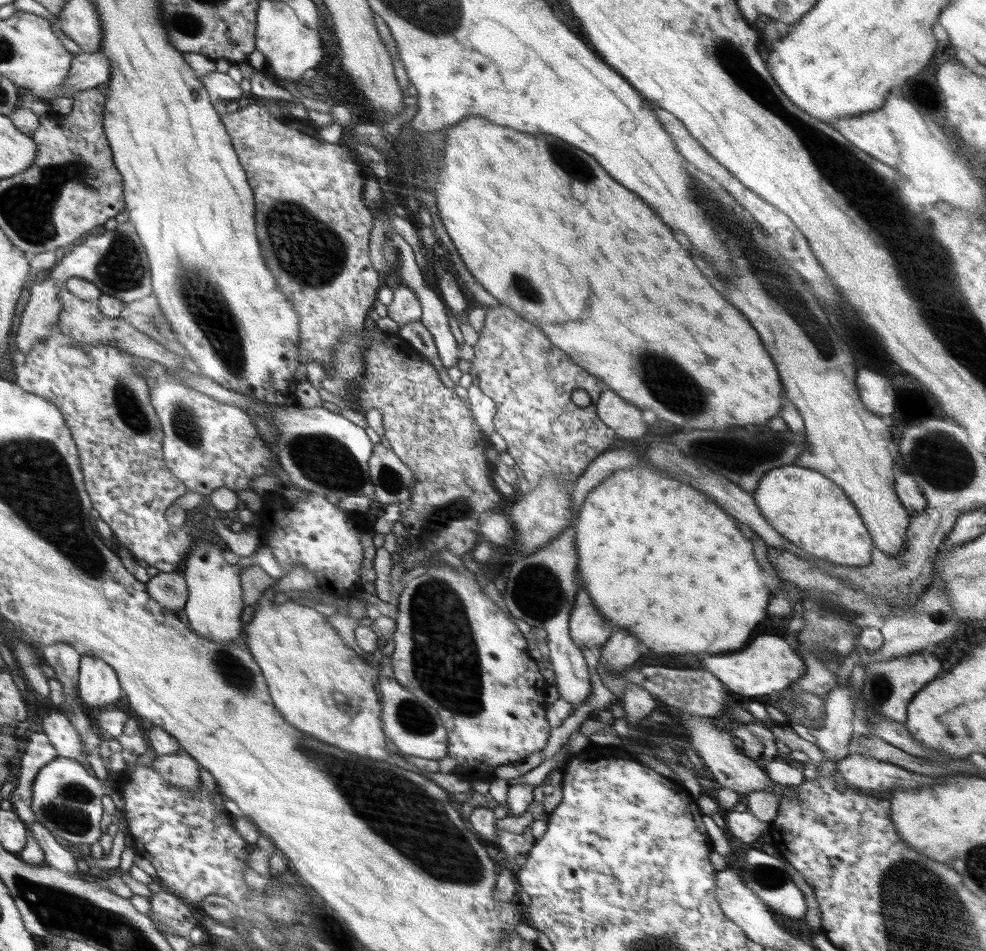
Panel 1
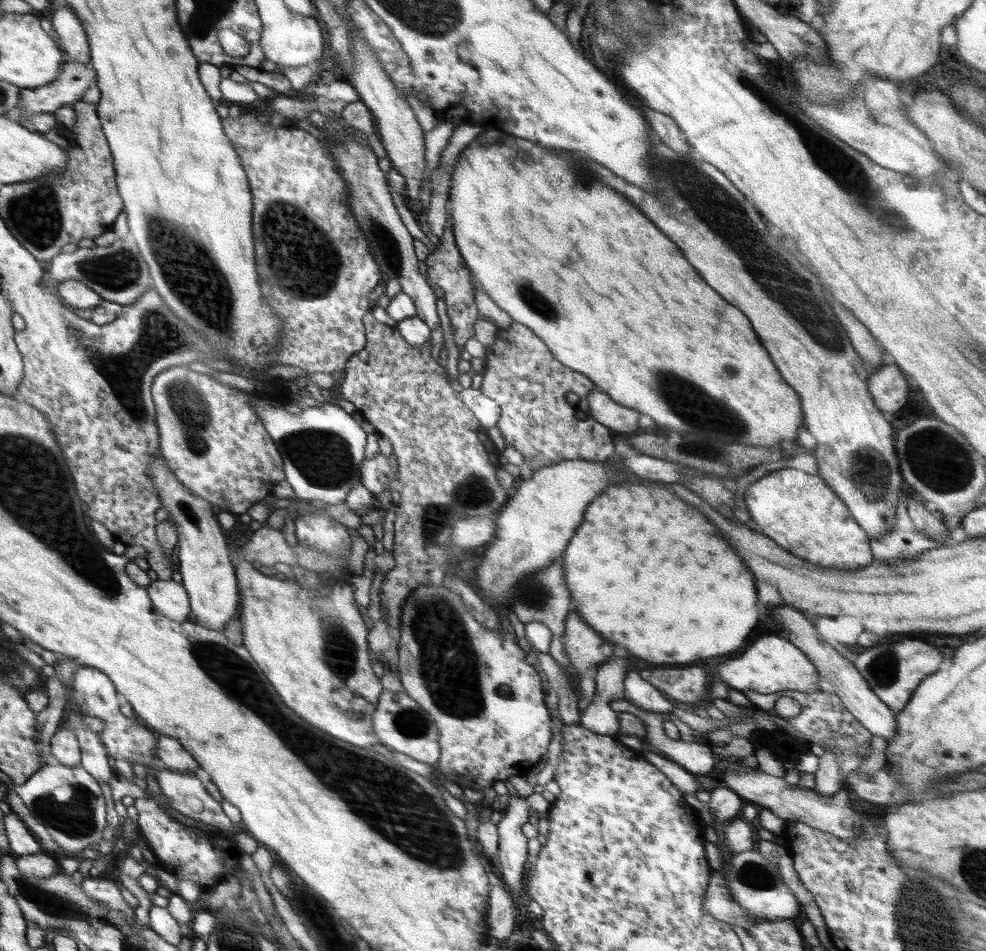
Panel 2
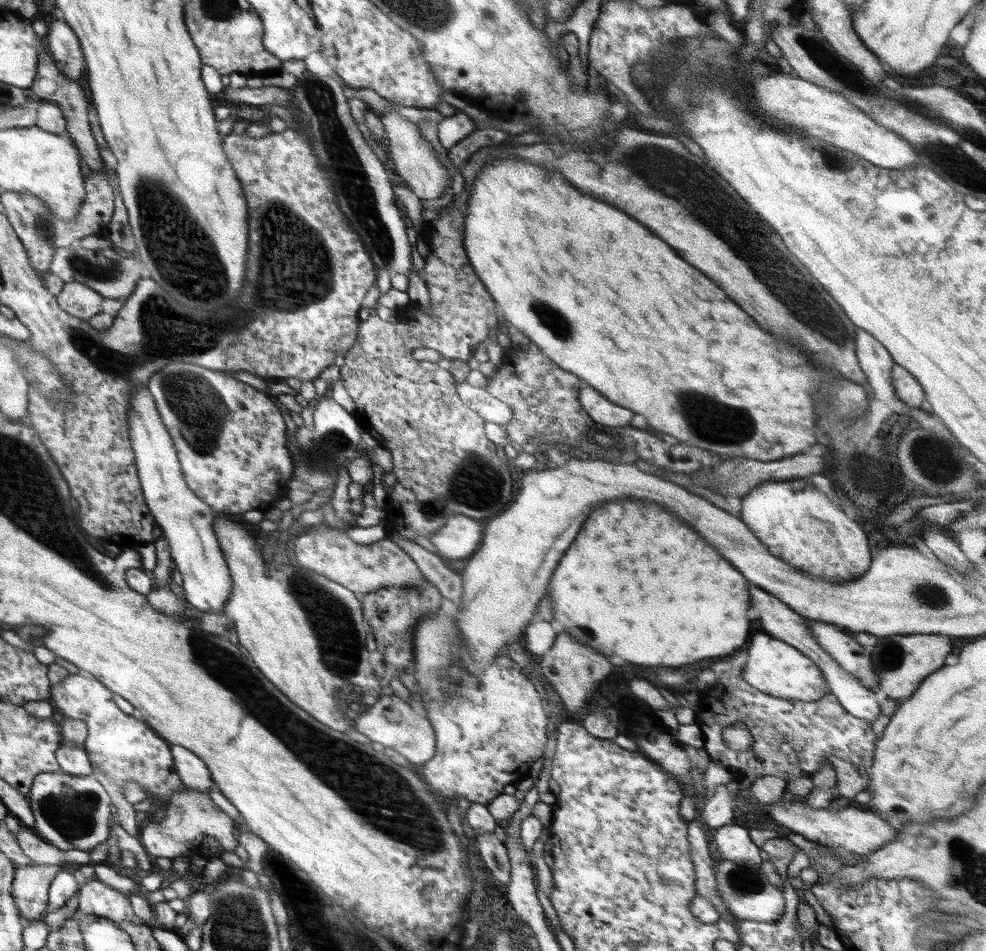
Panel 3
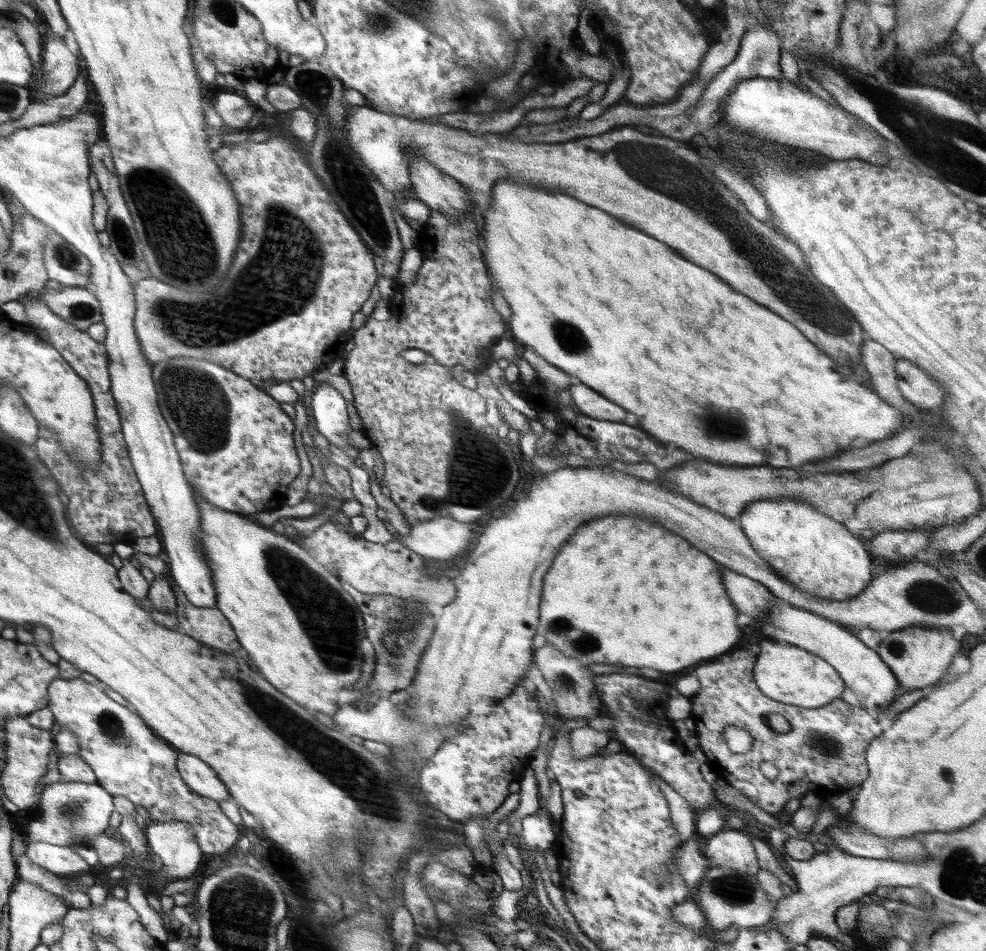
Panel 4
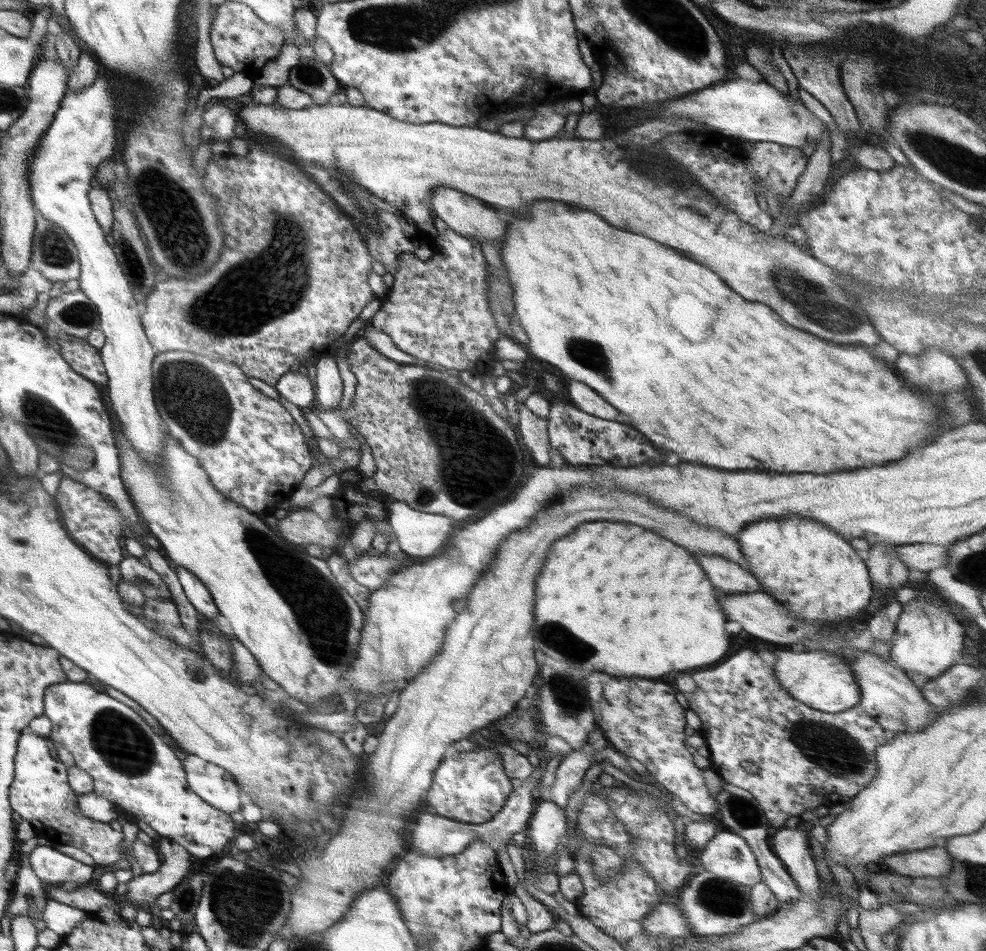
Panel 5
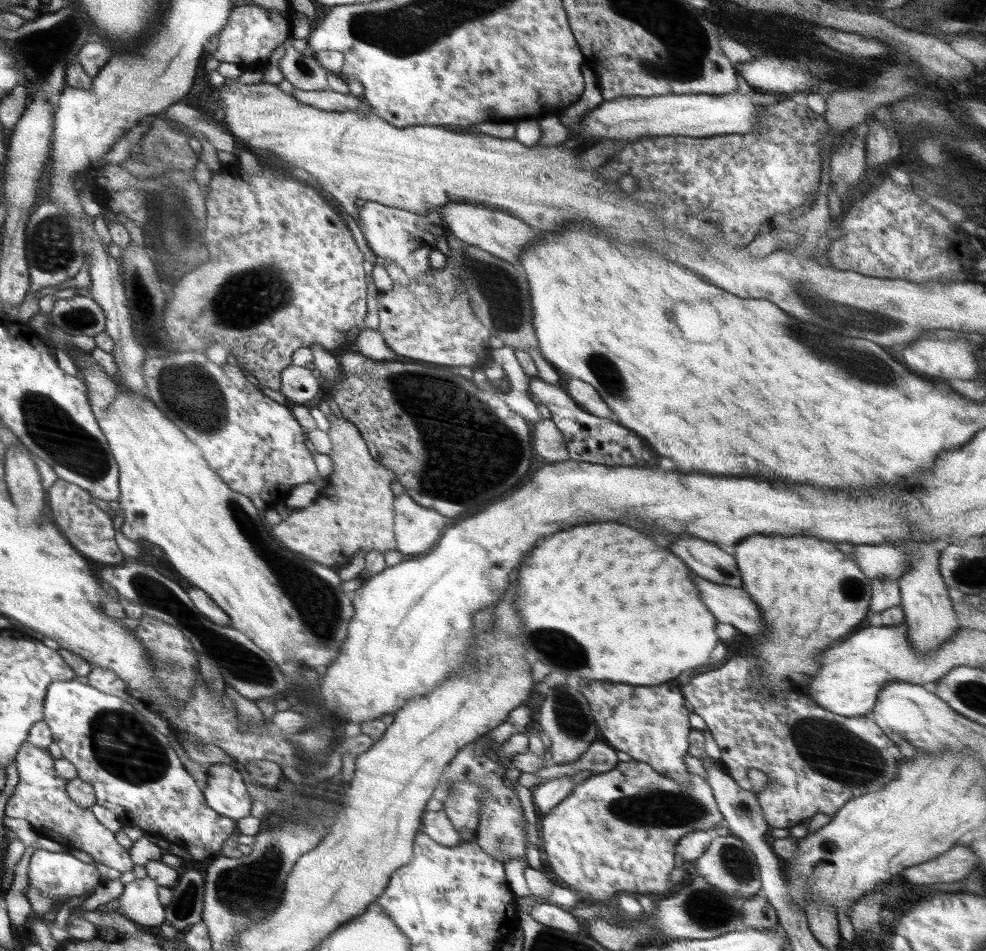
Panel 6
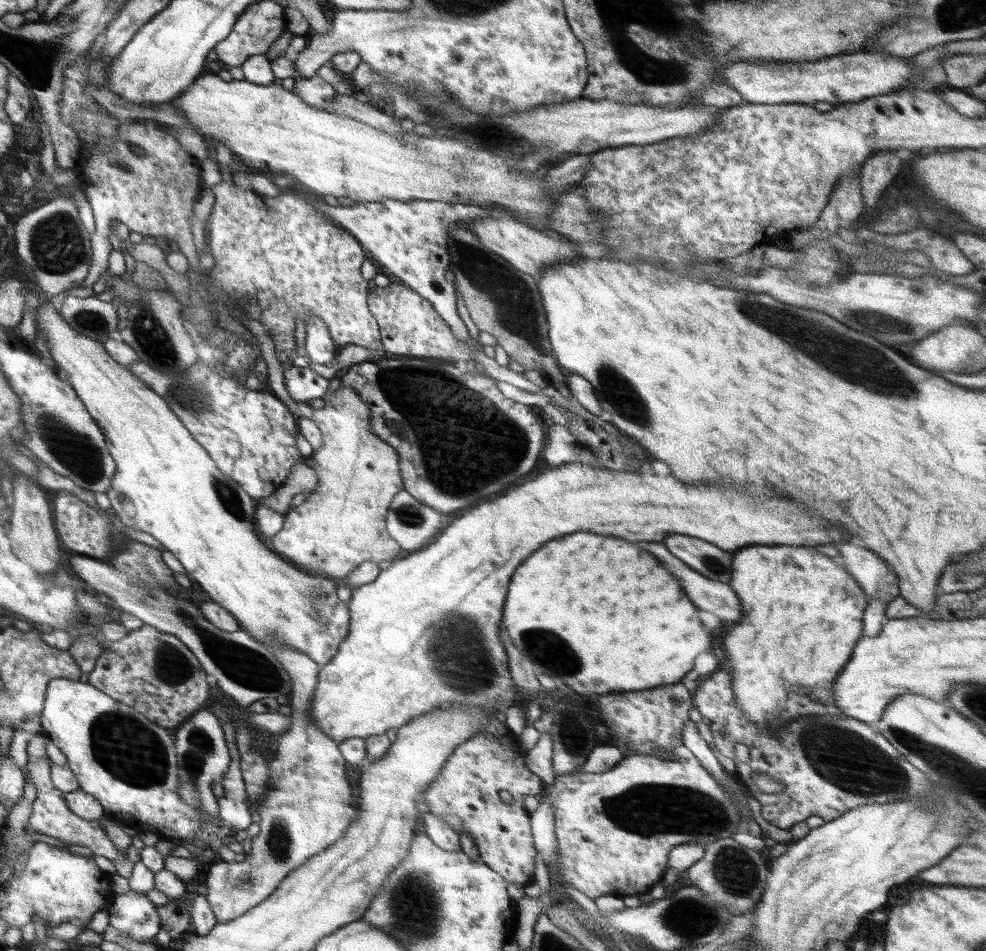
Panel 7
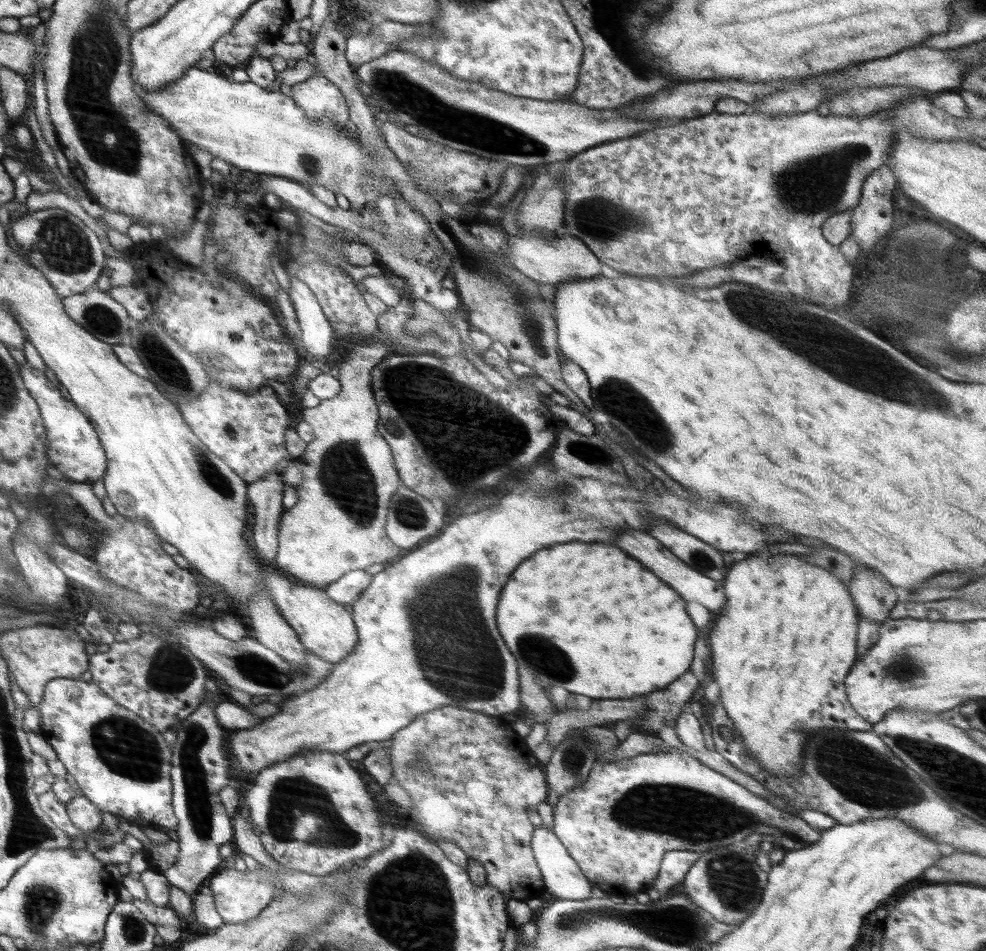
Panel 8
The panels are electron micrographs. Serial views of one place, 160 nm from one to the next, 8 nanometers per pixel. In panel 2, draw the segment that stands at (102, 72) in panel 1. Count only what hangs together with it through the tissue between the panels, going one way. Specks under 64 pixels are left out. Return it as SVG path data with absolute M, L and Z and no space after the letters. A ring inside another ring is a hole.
M77 60L68 61L56 80L43 87L25 88L24 92L20 92L18 106L5 117L26 124L36 114L54 114L62 106L80 101L84 92L90 88L94 75L94 71L88 71L87 64Z

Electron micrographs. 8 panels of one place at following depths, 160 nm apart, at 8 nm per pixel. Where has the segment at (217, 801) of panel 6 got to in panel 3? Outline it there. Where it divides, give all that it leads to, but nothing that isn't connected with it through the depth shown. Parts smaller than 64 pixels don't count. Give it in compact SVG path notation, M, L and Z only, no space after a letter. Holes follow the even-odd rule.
M173 744L172 752L175 756L176 770L183 777L186 787L208 793L213 780L210 778L210 771L206 768L206 764L182 746Z

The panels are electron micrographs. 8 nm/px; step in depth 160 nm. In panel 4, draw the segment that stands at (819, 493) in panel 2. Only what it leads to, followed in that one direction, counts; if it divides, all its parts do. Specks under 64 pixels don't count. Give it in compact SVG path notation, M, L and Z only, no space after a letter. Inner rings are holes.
M795 498L751 502L742 511L737 521L758 556L765 560L784 580L788 580L792 586L796 586L802 592L808 592L808 594L814 594L826 600L846 602L860 595L874 578L876 569L872 564L867 542L860 540L857 534L820 513L820 510L814 509L807 502Z

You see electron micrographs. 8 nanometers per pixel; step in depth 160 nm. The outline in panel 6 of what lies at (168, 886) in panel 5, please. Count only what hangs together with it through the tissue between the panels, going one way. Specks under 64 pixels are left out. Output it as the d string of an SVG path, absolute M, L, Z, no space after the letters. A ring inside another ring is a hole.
M150 877L127 883L119 896L123 916L146 930L165 921L164 904L159 899L159 884Z

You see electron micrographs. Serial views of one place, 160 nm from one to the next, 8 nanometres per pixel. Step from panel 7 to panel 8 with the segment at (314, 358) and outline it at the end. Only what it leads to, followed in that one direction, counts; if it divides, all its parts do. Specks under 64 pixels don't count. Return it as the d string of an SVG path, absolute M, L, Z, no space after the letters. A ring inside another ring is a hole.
M294 277L290 278L288 294L299 322L302 346L310 354L332 358L336 354L330 343L334 342L333 328L324 316L316 295L307 283Z

